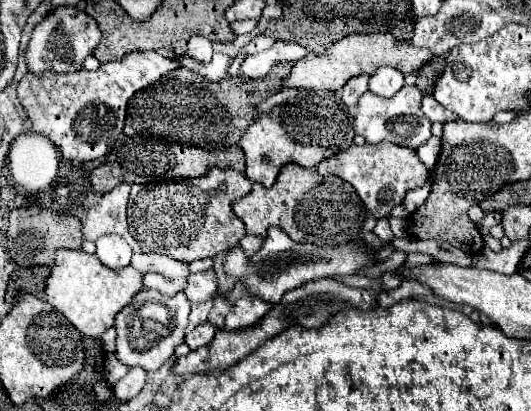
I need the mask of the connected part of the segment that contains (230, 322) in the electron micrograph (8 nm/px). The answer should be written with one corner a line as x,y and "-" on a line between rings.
245,296
233,304
233,310
225,316
225,328
241,330
255,326
267,312
271,310
271,304
257,296

